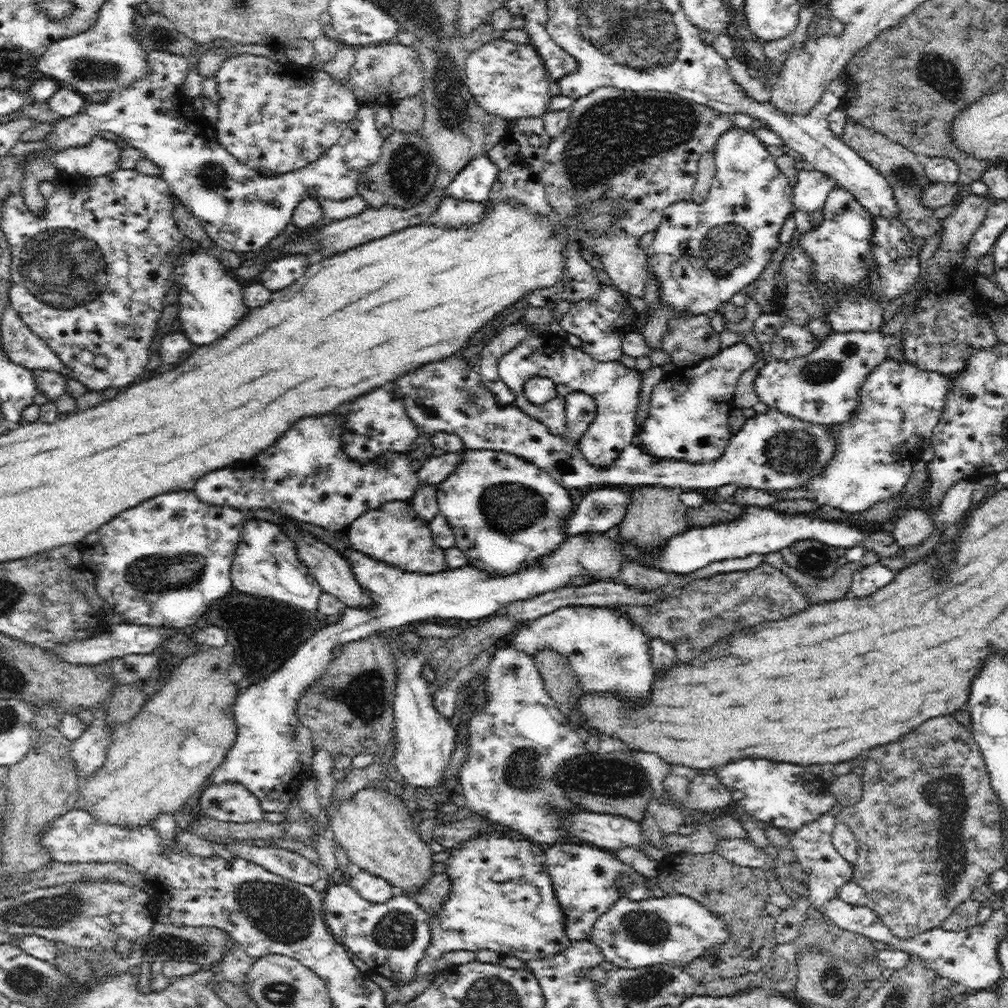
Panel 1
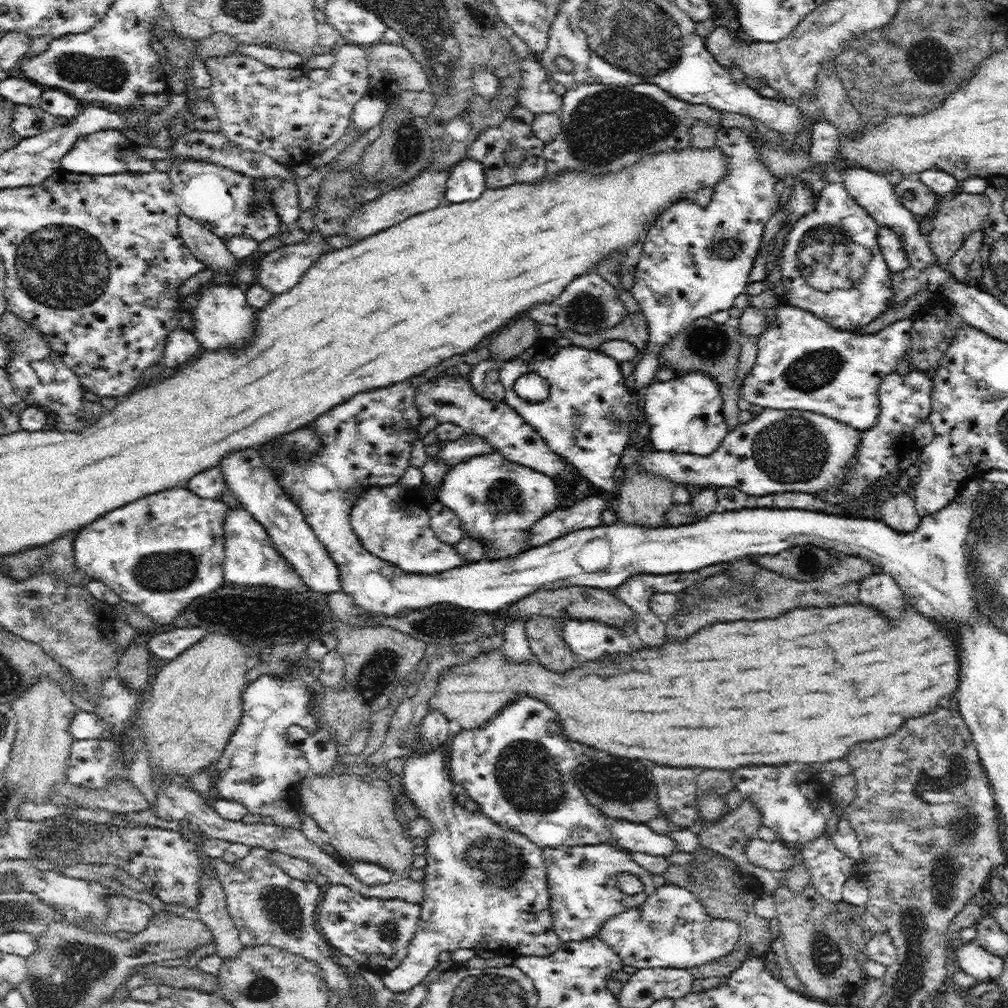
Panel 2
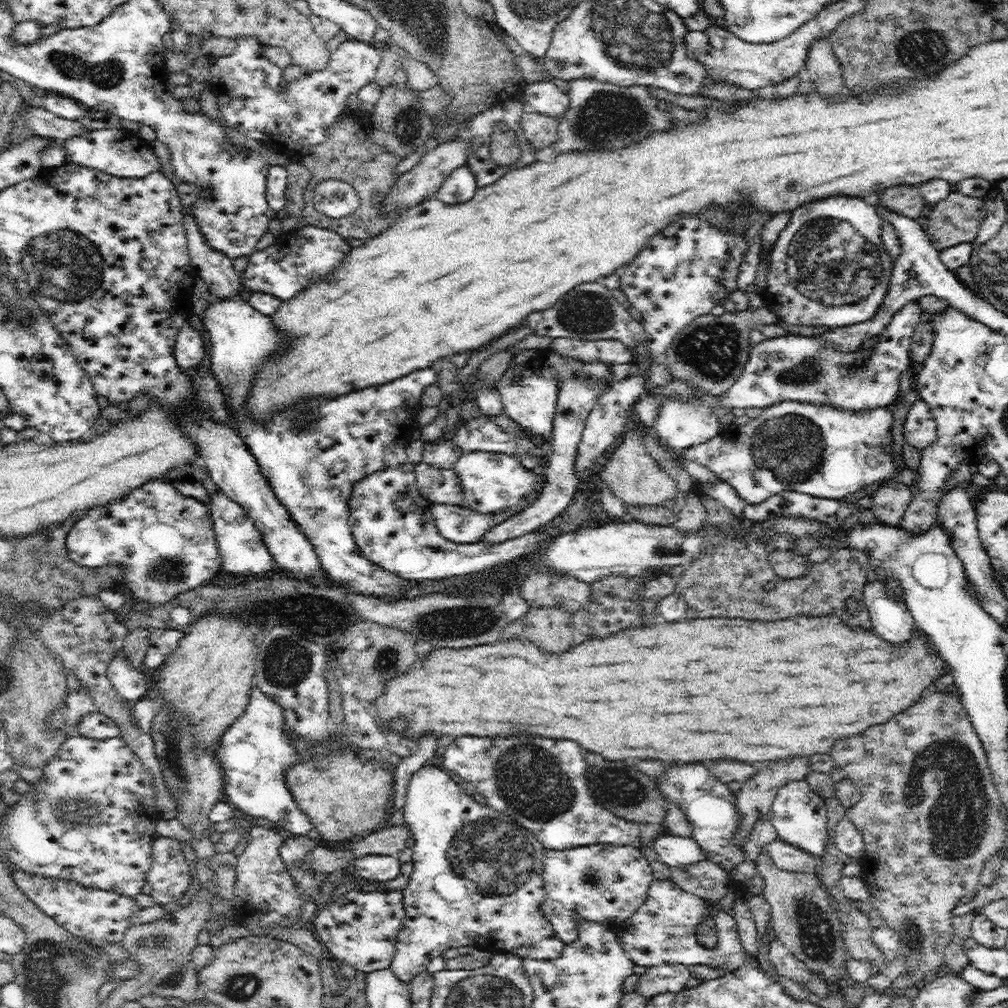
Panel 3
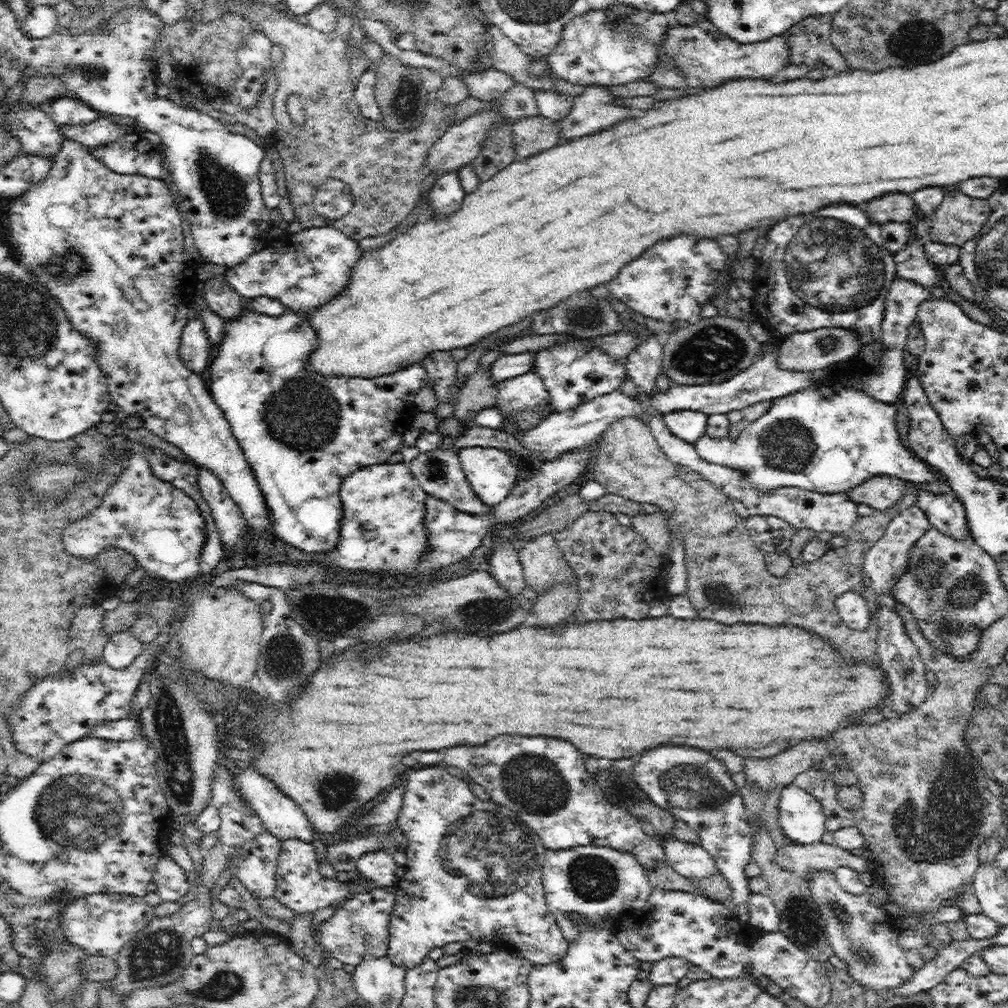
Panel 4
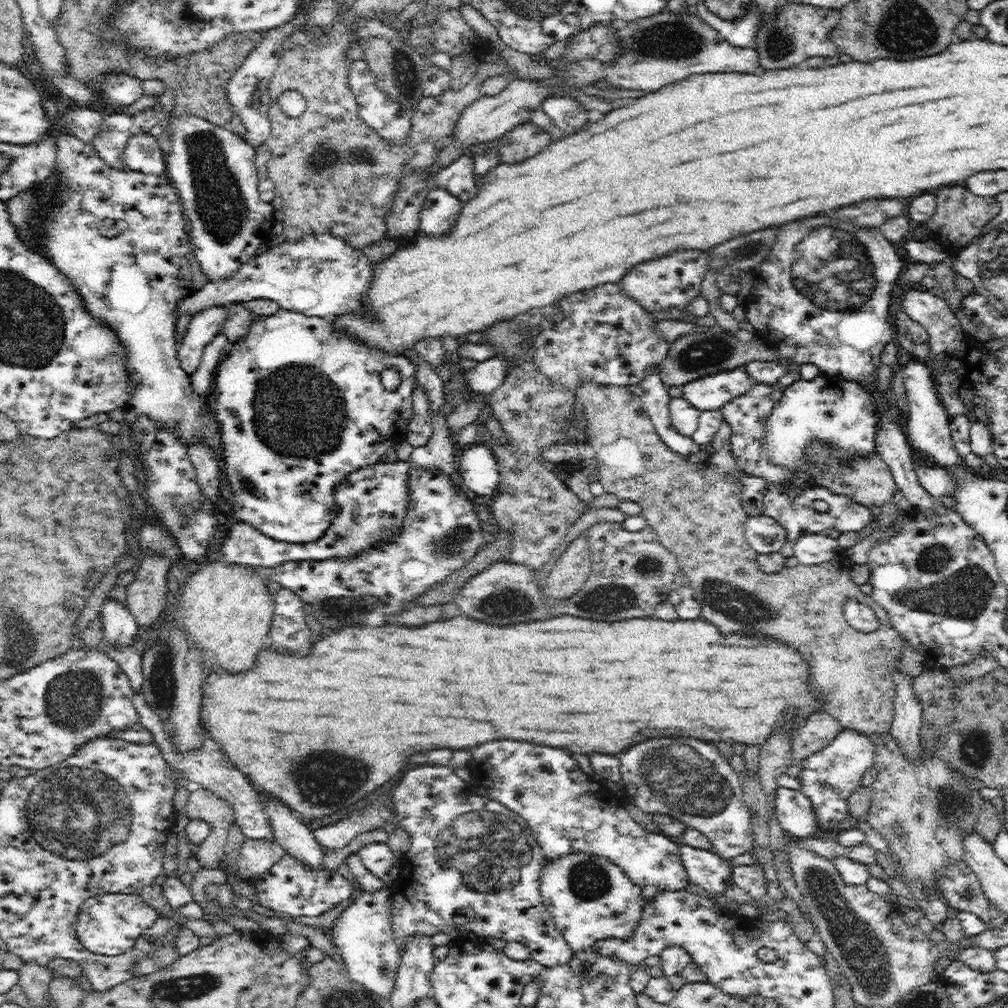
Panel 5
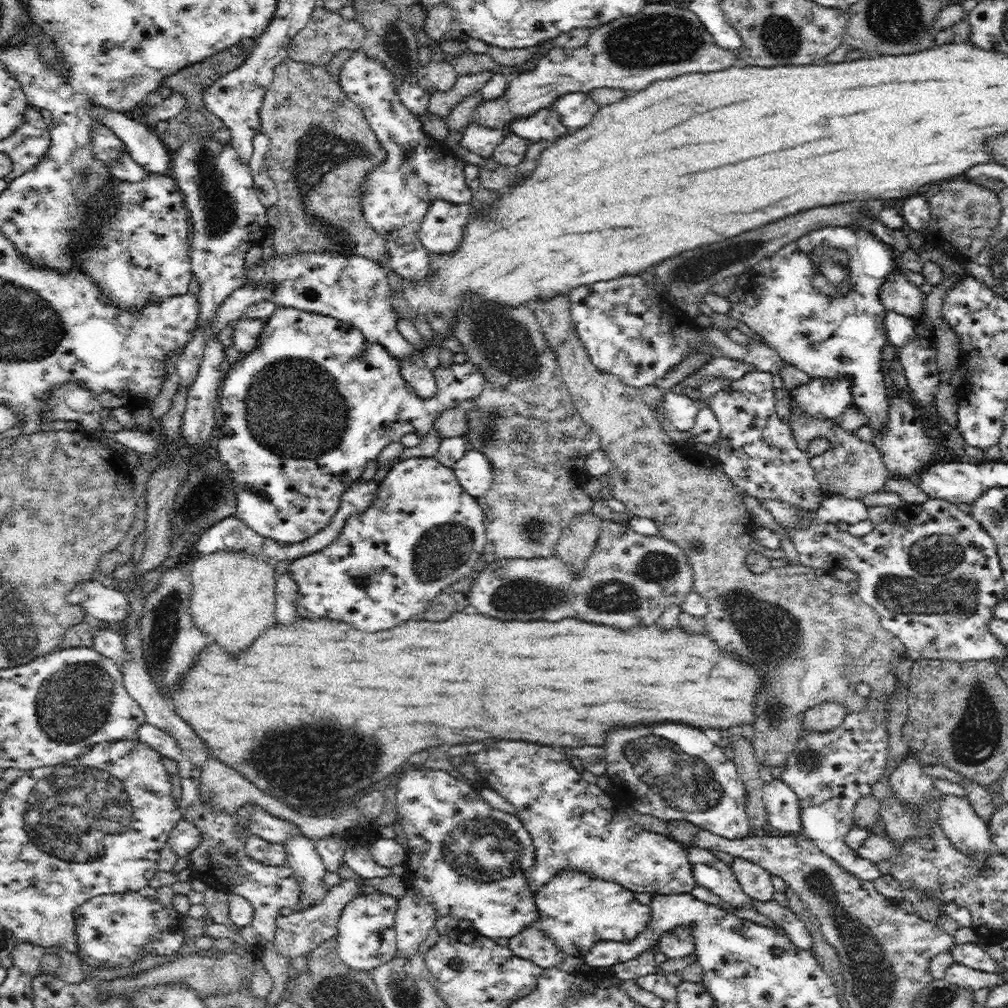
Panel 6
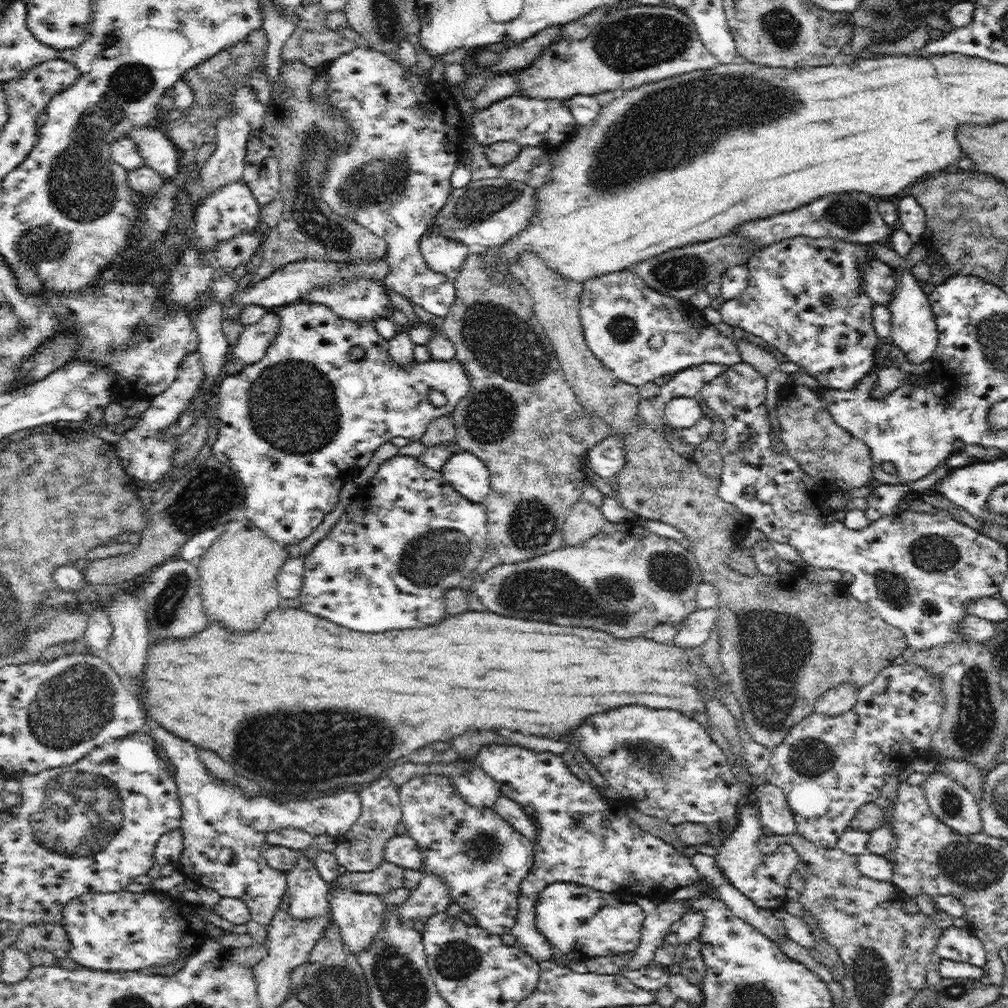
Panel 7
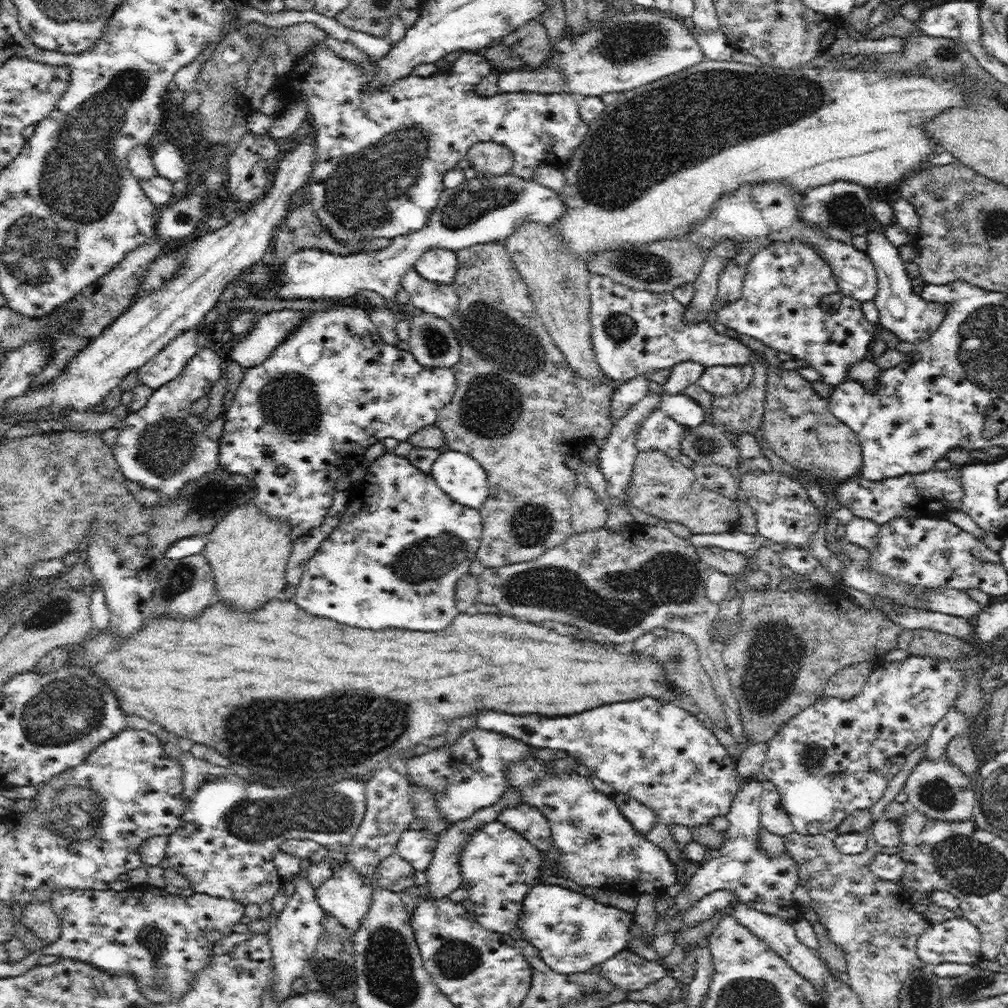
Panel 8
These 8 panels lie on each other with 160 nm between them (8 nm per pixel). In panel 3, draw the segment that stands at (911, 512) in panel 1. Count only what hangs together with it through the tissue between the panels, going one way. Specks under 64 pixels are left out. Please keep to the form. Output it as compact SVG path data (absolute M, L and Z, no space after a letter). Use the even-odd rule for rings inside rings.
M888 480L872 494L872 510L880 522L898 527L913 494L913 487Z

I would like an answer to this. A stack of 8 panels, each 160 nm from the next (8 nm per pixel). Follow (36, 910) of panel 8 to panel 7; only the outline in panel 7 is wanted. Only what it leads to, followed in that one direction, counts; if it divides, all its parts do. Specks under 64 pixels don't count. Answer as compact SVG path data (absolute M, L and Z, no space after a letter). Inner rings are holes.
M30 924L21 930L19 939L14 944L22 952L30 952L36 948L43 948L54 953L57 958L64 960L68 957L71 944L68 933L58 924Z

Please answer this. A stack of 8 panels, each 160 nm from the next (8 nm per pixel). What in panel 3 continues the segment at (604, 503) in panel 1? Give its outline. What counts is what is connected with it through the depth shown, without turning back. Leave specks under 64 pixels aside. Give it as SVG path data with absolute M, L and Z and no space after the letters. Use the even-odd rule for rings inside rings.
M404 462L402 466L388 466L354 482L348 505L348 526L360 553L374 565L413 582L457 579L464 574L475 574L515 558L520 559L548 538L547 533L534 531L498 544L483 540L458 544L445 539L435 525L431 513L433 504L422 496L417 487L414 466L410 462Z

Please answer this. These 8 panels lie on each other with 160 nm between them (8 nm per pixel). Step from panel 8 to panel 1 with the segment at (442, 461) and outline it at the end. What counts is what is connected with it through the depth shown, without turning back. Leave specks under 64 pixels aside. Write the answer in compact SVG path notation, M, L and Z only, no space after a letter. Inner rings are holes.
M467 449L456 468L436 487L439 512L452 529L455 546L467 556L468 565L492 576L508 576L522 568L530 568L542 556L558 550L568 536L562 526L572 514L576 500L570 500L566 487L524 457L506 451Z

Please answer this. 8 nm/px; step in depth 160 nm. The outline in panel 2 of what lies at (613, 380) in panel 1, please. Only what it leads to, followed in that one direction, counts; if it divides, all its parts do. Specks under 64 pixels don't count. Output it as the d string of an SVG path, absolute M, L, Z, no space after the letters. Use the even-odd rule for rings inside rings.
M539 337L530 348L521 352L516 360L506 361L506 364L503 364L498 372L501 384L505 389L506 404L514 408L518 415L522 416L522 419L544 438L544 443L554 453L564 457L578 469L580 476L589 480L591 484L600 486L604 494L612 492L611 495L616 497L618 481L614 481L612 476L614 470L618 468L623 452L628 446L628 441L630 441L630 380L622 375L621 362L596 351L596 349L573 344L569 347L560 347L556 345L554 339ZM530 372L536 372L539 376L549 380L550 397L545 402L528 403L521 401L514 391L516 379Z

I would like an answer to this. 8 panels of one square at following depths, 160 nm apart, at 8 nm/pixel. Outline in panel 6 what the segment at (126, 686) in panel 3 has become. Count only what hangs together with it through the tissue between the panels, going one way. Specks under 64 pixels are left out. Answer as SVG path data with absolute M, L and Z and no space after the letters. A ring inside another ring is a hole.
M100 581L78 582L66 599L70 604L84 609L86 614L91 614L110 626L122 627L124 620L128 618L128 596L118 589L102 585Z

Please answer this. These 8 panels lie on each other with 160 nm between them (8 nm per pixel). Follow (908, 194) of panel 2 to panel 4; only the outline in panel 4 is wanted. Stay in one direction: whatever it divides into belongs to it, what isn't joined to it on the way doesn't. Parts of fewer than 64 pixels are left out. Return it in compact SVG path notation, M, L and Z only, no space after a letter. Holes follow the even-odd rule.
M888 194L866 202L866 214L877 223L913 222L914 200L908 194Z

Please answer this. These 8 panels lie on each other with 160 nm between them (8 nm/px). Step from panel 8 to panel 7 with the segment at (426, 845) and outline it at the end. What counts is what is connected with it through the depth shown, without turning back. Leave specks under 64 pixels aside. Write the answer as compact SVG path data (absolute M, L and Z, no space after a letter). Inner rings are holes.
M404 835L392 836L384 848L384 857L388 863L396 864L402 869L422 869L422 851L413 839Z

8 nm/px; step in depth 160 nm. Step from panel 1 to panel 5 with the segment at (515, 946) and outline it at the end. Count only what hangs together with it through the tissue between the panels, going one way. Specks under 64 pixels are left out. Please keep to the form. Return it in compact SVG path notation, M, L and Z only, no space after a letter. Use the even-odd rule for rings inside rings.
M422 764L411 770L406 771L400 783L394 788L392 794L392 806L395 813L395 820L410 836L410 850L400 860L401 874L400 880L396 886L391 888L392 898L392 928L395 934L395 943L399 948L399 953L404 954L406 944L410 940L410 936L419 934L419 936L434 936L438 932L459 932L462 935L464 932L476 932L478 937L487 938L501 938L507 942L520 942L528 947L531 952L531 958L539 962L544 967L555 967L558 965L567 964L572 958L574 952L571 950L570 945L562 936L562 933L556 928L553 917L548 913L548 910L543 904L540 890L537 881L540 878L540 871L542 870L543 859L545 855L542 853L542 848L538 845L534 833L526 825L527 822L517 812L506 808L501 802L492 798L485 798L476 795L474 782L466 782L456 775L452 767L435 765L435 764Z

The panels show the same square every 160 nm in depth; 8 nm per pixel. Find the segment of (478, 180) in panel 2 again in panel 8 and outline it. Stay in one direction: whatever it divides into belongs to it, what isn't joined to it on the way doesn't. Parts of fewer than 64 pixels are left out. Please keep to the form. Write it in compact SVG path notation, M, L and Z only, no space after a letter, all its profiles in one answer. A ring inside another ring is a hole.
M431 248L420 255L414 269L421 277L434 283L453 284L458 270L458 259L453 250Z

